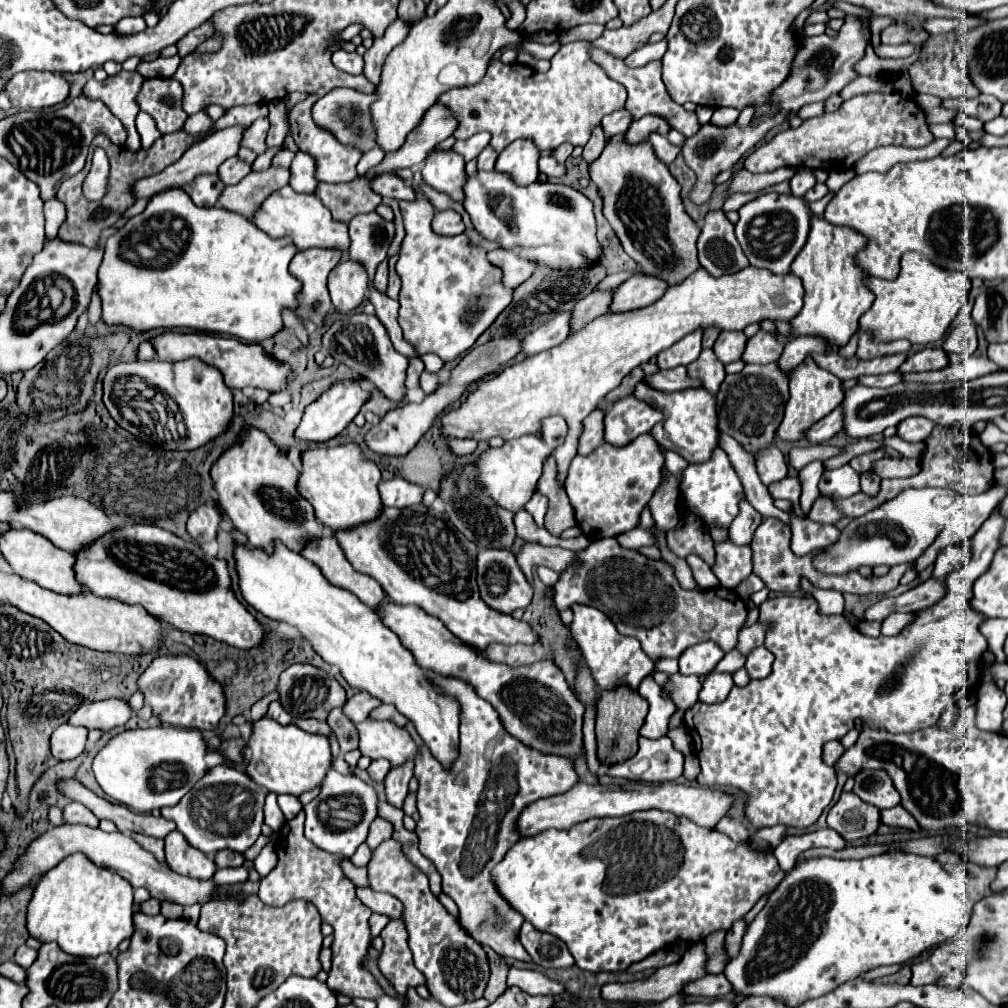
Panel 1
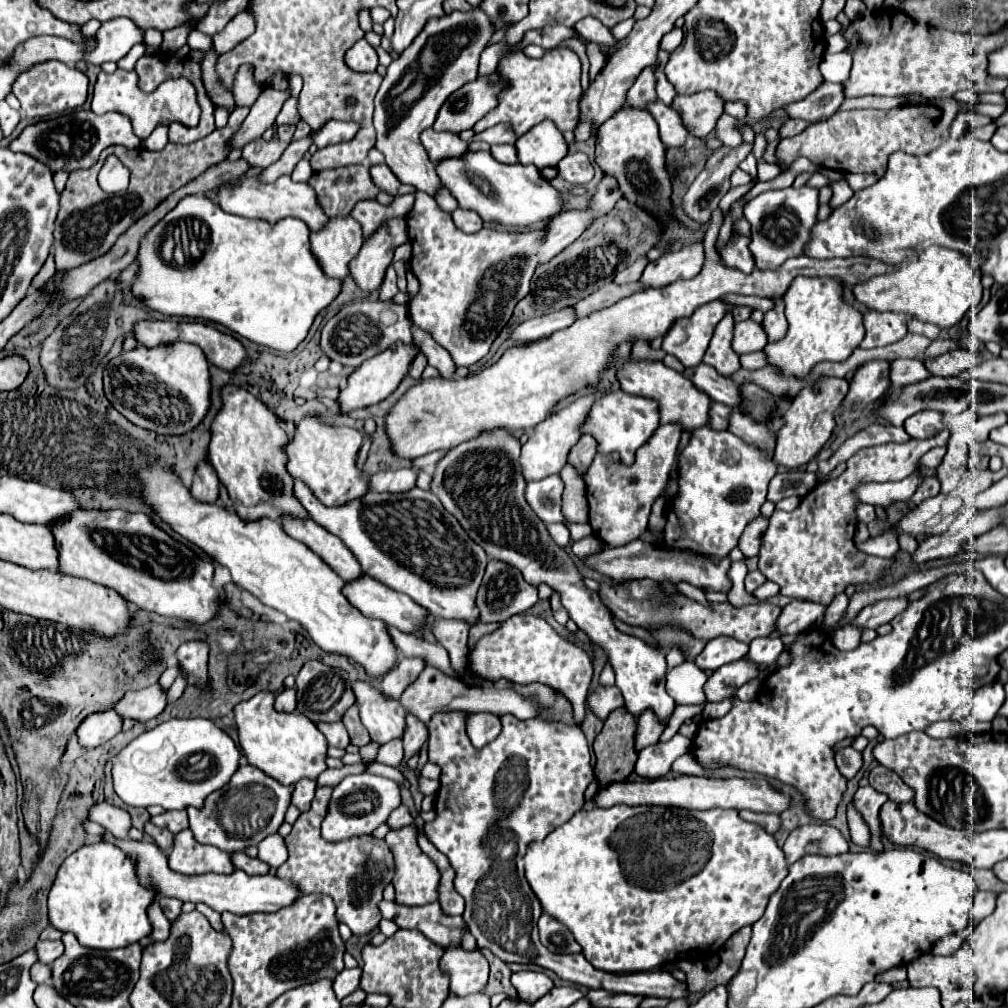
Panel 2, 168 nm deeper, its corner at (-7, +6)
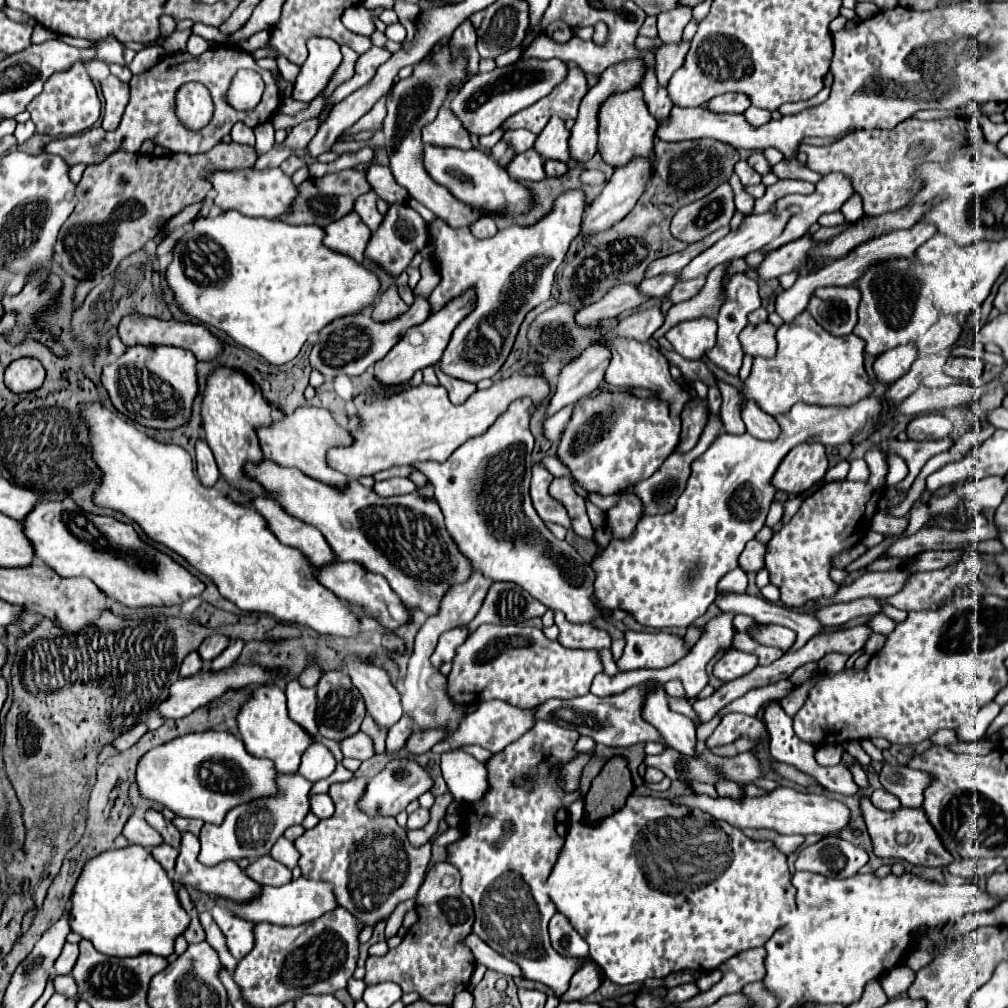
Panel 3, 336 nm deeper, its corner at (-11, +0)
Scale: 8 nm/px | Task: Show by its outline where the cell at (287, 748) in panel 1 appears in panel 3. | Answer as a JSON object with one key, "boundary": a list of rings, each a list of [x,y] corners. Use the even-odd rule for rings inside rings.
{"boundary":[[[279,686],[257,688],[247,706],[241,708],[237,716],[237,726],[241,732],[241,740],[251,756],[273,760],[279,774],[297,774],[303,752],[313,744],[311,734],[305,734],[305,730],[287,716],[285,692]]]}

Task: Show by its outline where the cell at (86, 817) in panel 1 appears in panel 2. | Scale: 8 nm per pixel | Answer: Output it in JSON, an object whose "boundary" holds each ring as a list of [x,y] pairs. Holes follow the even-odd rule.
{"boundary":[[[101,802],[95,804],[95,808],[91,808],[89,818],[101,826],[105,826],[115,838],[127,838],[129,830],[131,830],[131,816],[127,810],[117,808],[109,802]]]}

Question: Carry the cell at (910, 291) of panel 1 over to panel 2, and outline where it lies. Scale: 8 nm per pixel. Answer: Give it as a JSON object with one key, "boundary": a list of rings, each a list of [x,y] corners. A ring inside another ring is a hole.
{"boundary":[[[943,246],[925,248],[909,266],[887,274],[875,276],[867,282],[853,286],[853,296],[859,304],[885,312],[907,312],[921,322],[935,324],[939,328],[955,326],[963,320],[965,312],[981,302],[981,266],[985,258],[975,254],[963,254],[959,250],[949,250]]]}

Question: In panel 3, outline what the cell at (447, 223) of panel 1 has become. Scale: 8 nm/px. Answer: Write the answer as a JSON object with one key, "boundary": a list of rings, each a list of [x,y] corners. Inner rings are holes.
{"boundary":[[[483,216],[483,218],[475,220],[469,226],[469,230],[475,238],[487,238],[487,236],[493,236],[497,232],[497,226],[495,226],[495,220],[491,216]]]}

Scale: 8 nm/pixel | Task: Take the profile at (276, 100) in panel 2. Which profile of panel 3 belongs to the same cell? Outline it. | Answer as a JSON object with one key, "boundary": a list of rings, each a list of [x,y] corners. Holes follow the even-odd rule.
{"boundary":[[[311,38],[307,42],[309,58],[305,60],[293,86],[293,100],[311,102],[329,82],[335,68],[341,64],[339,44],[331,38]]]}

